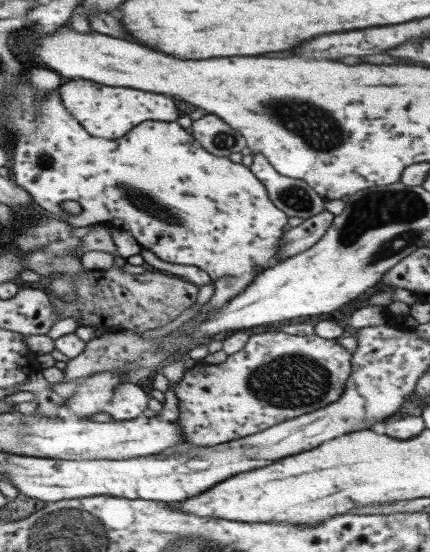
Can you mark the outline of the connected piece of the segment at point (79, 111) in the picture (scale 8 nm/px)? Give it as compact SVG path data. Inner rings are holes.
M74 80L74 82L64 84L60 88L60 98L66 110L70 110L70 114L78 118L78 122L82 122L88 134L94 134L96 138L106 138L106 140L124 136L128 130L132 130L144 120L172 122L180 116L178 110L172 106L172 100L162 94L148 94L144 90L102 86L98 82L86 82L86 80Z

